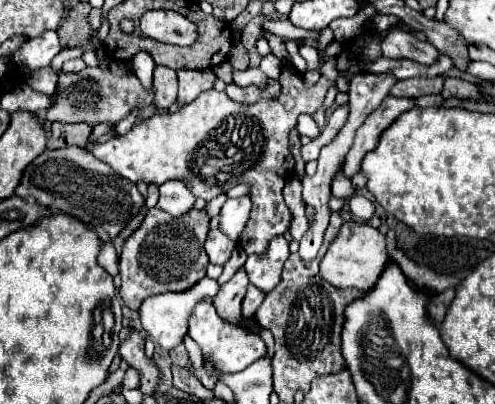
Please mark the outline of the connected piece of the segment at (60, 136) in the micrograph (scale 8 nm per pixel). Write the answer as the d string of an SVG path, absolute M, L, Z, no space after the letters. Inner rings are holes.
M51 123L51 135L47 139L47 147L49 149L63 149L69 145L77 145L77 147L85 147L85 143L89 141L93 127L89 127L87 123L79 123L79 125L67 125L67 123Z

